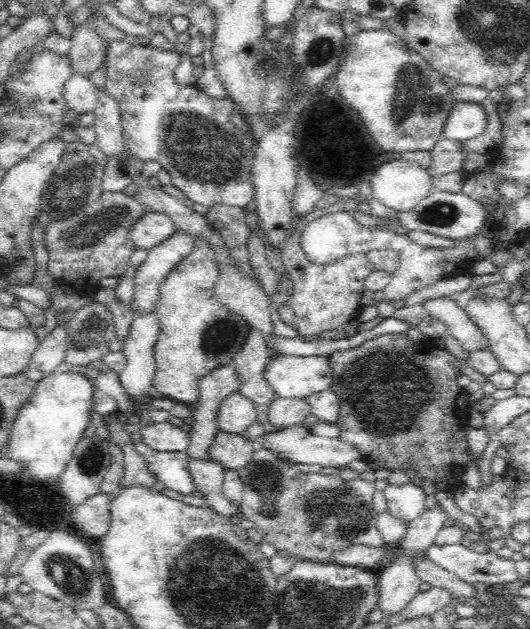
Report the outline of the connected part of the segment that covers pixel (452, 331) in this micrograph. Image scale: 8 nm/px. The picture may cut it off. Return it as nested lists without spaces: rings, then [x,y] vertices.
[[[438,297],[426,300],[423,305],[427,314],[430,314],[434,319],[442,320],[446,324],[448,334],[458,340],[464,351],[472,354],[472,351],[488,348],[488,338],[484,336],[478,325],[470,319],[461,298]]]

